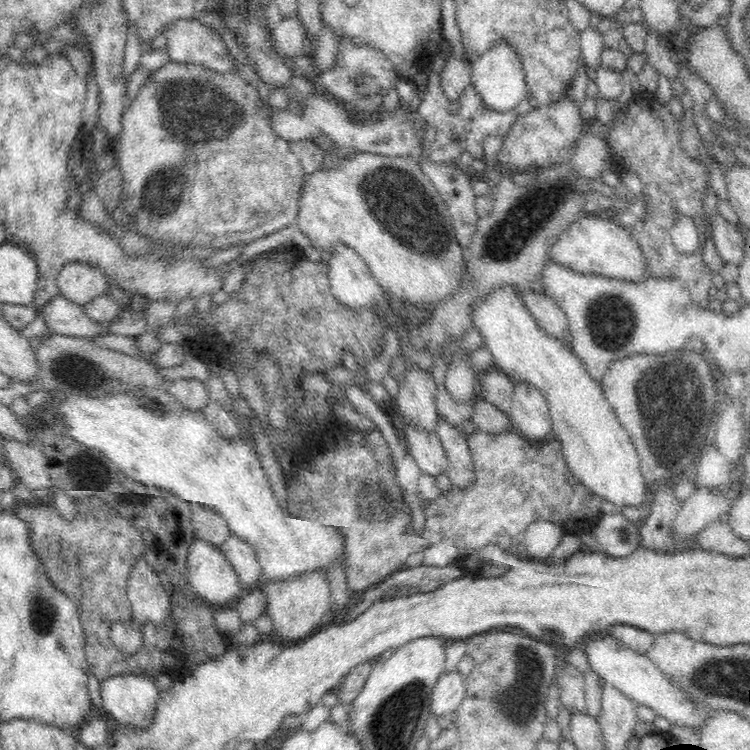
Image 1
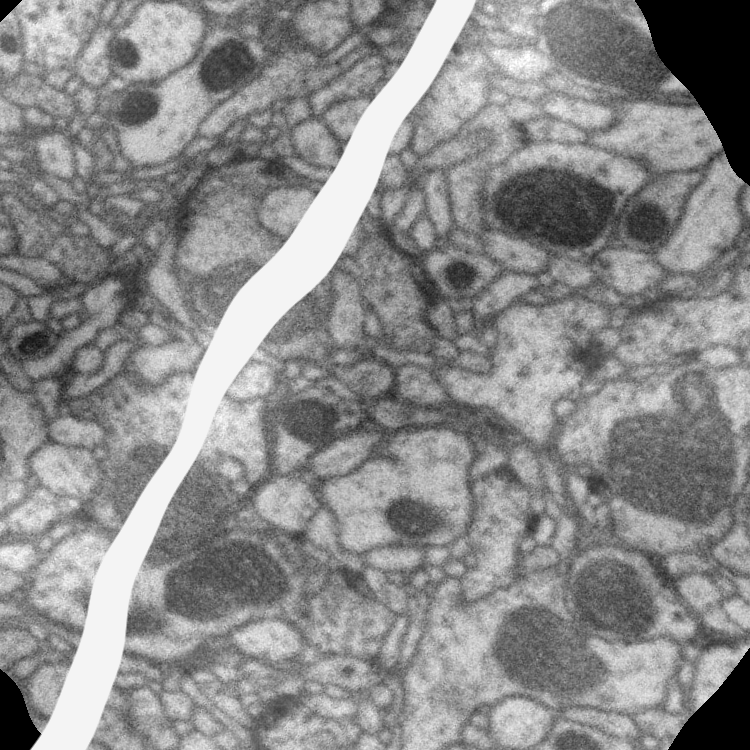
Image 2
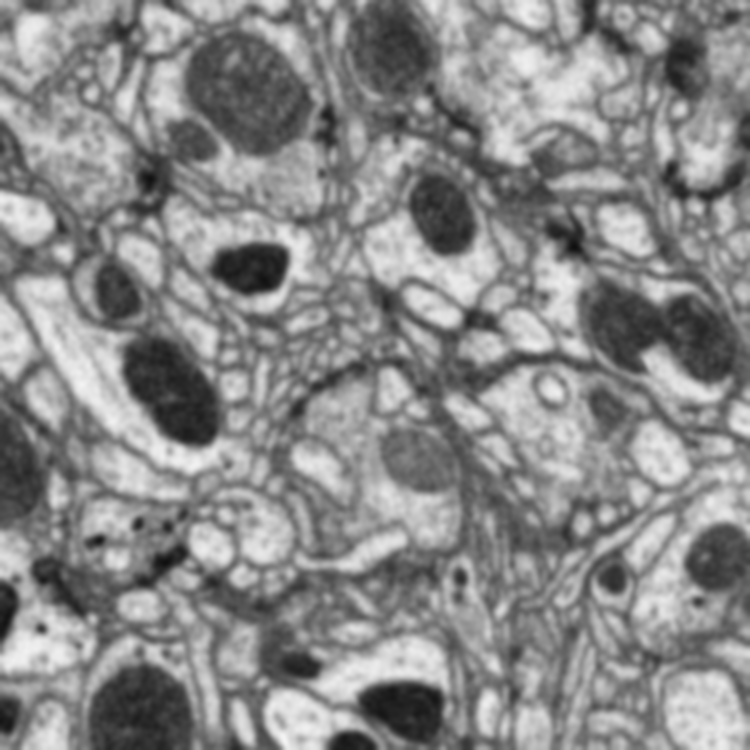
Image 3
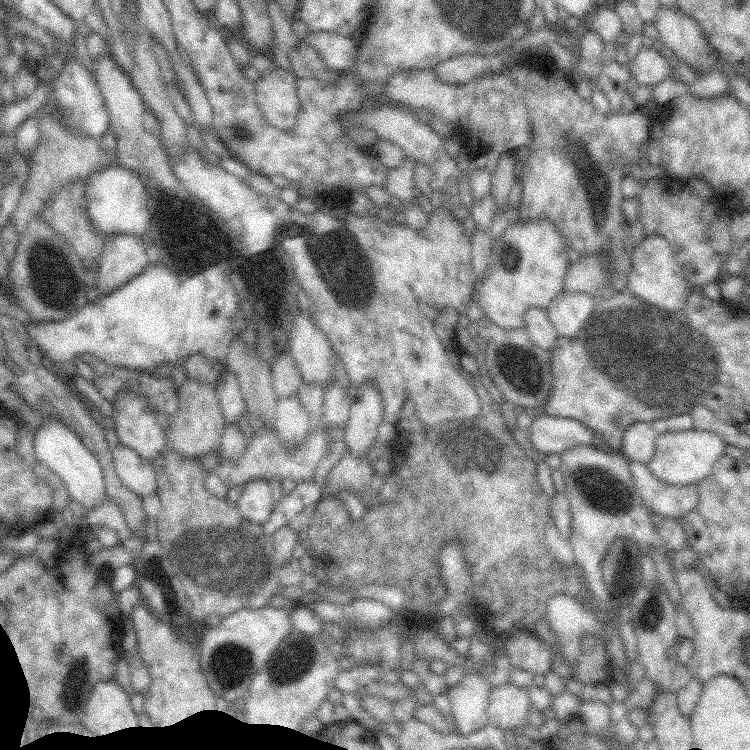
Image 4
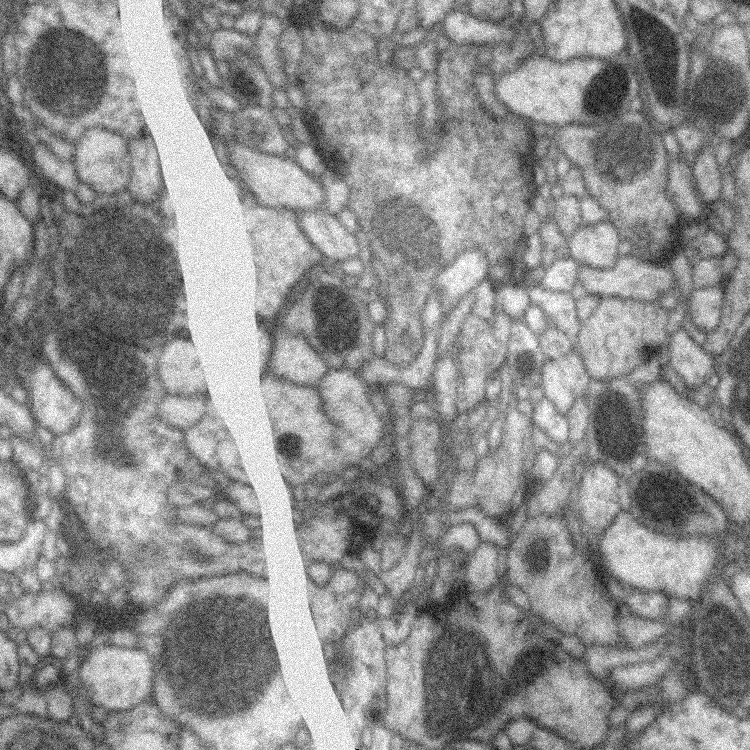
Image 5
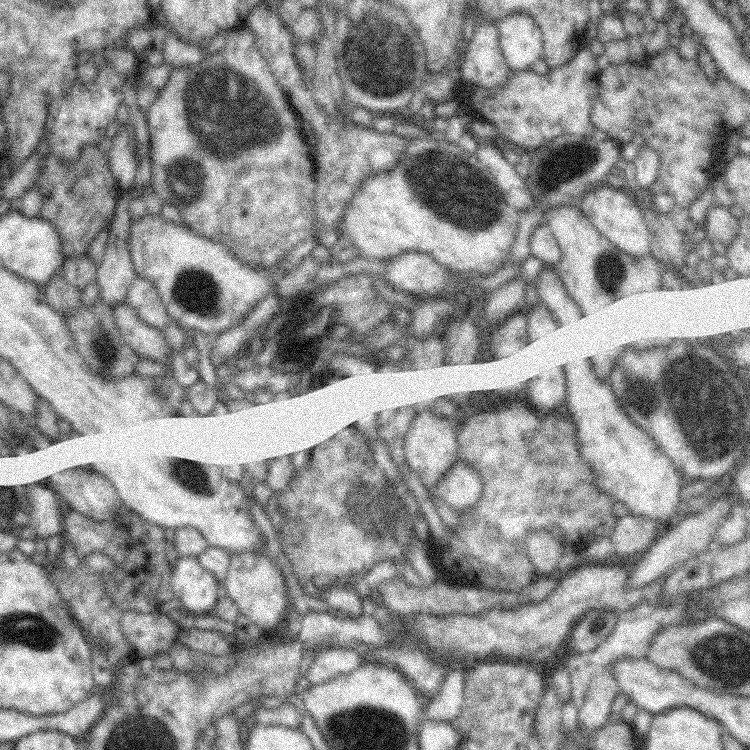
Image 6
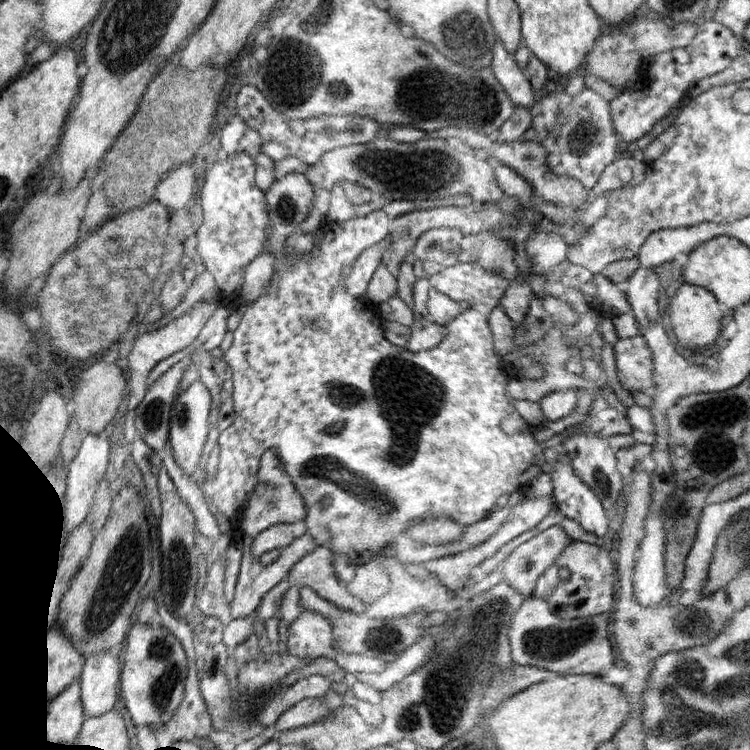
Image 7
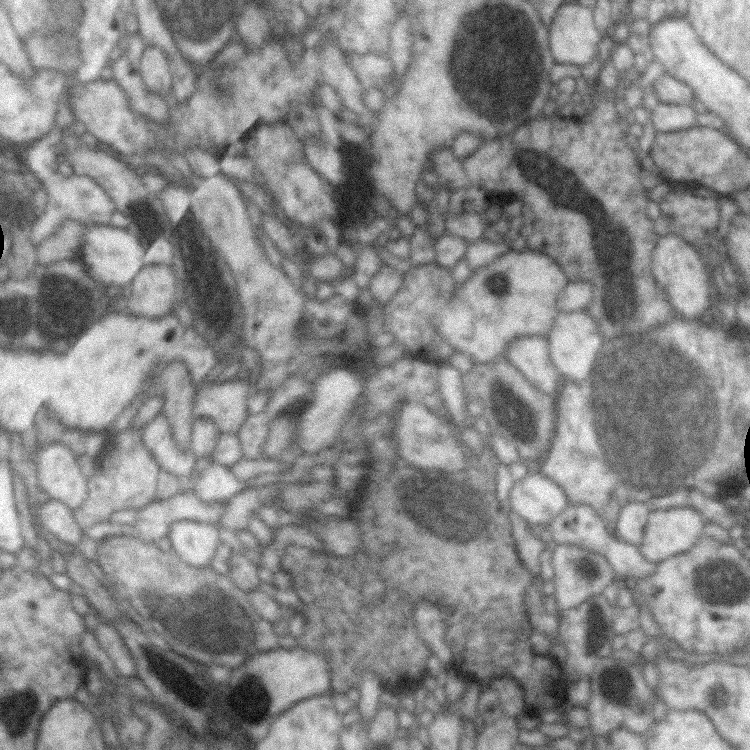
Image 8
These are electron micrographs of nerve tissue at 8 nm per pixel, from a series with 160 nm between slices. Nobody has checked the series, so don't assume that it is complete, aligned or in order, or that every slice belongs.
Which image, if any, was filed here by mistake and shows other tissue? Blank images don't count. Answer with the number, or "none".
7

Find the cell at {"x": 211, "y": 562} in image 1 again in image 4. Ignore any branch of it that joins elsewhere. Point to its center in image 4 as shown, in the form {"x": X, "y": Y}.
{"x": 255, "y": 503}

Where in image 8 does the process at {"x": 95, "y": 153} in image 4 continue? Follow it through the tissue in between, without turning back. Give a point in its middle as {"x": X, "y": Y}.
{"x": 60, "y": 247}

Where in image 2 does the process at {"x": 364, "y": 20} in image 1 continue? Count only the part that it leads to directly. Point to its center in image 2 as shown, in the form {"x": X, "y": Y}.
{"x": 470, "y": 654}

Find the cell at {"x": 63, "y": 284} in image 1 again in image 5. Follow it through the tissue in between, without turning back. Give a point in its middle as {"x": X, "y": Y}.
{"x": 598, "y": 493}

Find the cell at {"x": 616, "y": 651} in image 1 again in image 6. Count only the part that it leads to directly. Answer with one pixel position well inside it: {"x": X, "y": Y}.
{"x": 648, "y": 688}

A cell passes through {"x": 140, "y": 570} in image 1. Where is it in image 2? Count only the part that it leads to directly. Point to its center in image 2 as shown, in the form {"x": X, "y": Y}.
{"x": 366, "y": 6}

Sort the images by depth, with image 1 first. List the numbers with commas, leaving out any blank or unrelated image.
1, 6, 3, 2, 5, 8, 4

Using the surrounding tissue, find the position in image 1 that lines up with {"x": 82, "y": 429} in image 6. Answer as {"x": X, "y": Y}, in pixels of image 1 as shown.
{"x": 43, "y": 407}

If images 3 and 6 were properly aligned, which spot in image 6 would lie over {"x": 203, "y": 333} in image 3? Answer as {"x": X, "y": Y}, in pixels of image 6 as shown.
{"x": 174, "y": 359}

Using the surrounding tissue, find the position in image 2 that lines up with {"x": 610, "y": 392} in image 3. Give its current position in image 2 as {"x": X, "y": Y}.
{"x": 190, "y": 505}

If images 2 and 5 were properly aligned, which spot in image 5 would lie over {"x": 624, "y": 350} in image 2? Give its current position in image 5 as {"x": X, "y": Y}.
{"x": 540, "y": 550}

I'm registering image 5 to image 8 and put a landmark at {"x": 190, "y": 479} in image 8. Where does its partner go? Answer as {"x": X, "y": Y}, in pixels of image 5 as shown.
{"x": 569, "y": 303}

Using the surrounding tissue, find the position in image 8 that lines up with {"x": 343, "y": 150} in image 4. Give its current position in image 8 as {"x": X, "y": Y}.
{"x": 370, "y": 205}

